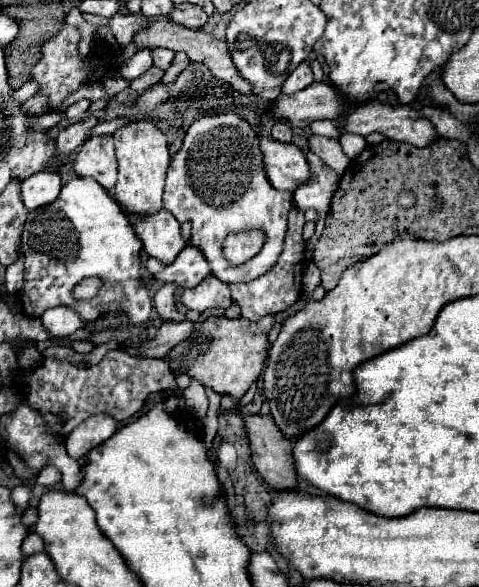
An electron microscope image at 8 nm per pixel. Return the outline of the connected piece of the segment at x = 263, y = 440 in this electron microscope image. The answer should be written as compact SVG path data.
M245 416L245 430L251 448L253 466L259 476L273 488L273 490L297 490L301 478L293 468L293 456L289 456L289 442L281 436L279 428L273 424L271 416Z

